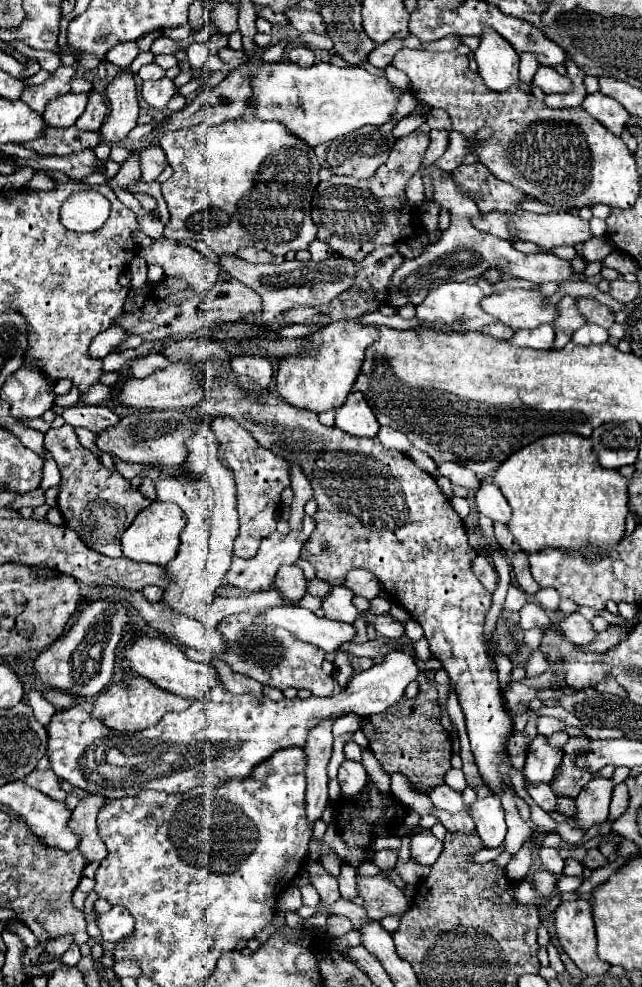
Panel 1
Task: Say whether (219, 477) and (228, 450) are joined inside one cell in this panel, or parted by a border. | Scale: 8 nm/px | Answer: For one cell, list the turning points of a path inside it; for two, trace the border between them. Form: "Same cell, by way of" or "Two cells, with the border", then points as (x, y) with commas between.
Two cells, with the border (209, 420), (209, 424), (212, 426), (218, 442), (217, 454), (219, 460), (234, 476), (239, 528)

